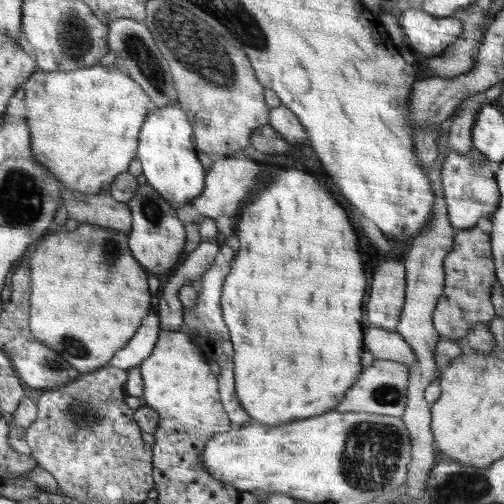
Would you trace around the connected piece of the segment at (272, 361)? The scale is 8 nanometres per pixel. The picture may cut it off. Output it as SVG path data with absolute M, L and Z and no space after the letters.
M288 168L280 172L272 181L256 192L254 200L244 204L239 212L240 221L235 226L234 234L240 240L240 250L232 262L232 270L226 276L222 292L221 307L224 322L229 328L231 343L233 344L235 393L240 401L240 406L251 416L252 422L278 426L288 424L300 418L310 418L316 414L324 414L328 410L334 410L342 402L346 391L358 380L363 367L360 364L360 354L364 349L362 340L362 302L366 296L366 274L362 270L362 260L358 252L358 238L354 234L354 226L346 216L346 210L326 192L324 186L316 182L316 178L302 168Z

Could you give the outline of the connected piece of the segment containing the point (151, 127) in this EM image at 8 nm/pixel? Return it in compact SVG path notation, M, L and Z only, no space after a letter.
M179 103L152 110L152 115L144 121L139 140L137 157L142 164L147 183L174 209L192 203L205 190L205 176L192 126L186 119Z

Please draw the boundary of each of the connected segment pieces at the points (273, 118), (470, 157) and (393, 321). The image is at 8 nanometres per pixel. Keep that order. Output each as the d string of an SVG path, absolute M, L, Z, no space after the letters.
M282 104L269 109L268 118L269 125L278 131L289 145L296 146L296 144L300 144L300 146L304 146L304 144L310 144L308 134L301 122Z
M471 148L468 154L458 154L449 149L441 167L443 195L447 202L449 221L460 231L476 226L480 218L490 217L497 209L500 193L495 173L488 160L479 150Z
M399 257L398 262L396 258L395 262L390 259L376 270L366 306L370 324L396 330L405 303L406 285L405 266L400 264Z

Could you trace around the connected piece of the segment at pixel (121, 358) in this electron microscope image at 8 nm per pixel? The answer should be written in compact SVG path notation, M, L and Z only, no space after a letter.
M153 310L147 314L146 320L139 326L138 332L131 338L129 344L111 358L112 368L128 370L131 366L139 366L152 352L160 331L159 316Z

